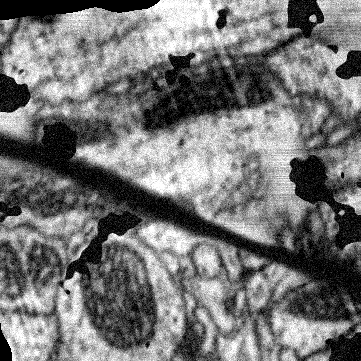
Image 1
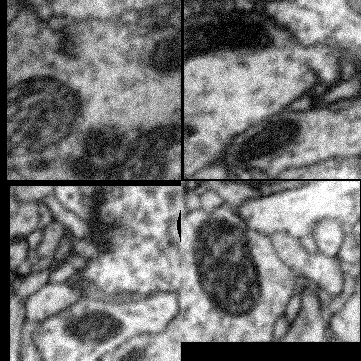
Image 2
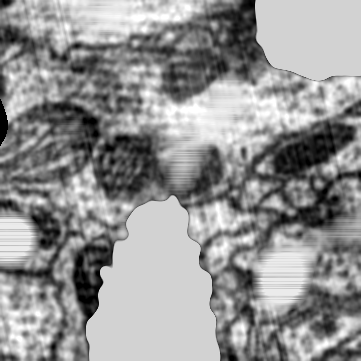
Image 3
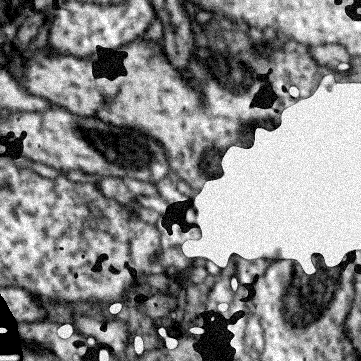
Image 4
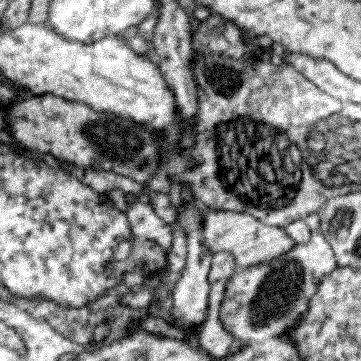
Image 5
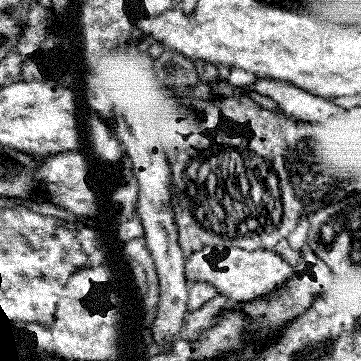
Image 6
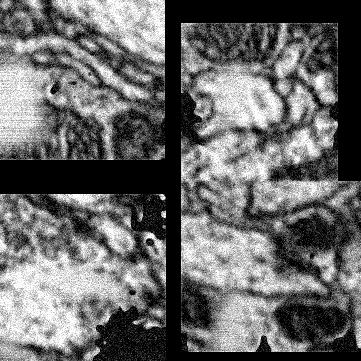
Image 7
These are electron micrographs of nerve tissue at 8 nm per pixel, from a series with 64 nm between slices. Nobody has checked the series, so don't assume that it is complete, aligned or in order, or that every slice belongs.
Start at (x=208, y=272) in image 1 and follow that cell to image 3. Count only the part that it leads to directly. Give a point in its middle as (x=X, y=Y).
(x=216, y=253)

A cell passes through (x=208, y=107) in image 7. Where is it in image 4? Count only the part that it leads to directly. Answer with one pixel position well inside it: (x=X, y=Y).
(x=250, y=266)

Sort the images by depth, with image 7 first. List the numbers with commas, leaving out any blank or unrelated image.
7, 6, 5, 4, 3, 2, 1

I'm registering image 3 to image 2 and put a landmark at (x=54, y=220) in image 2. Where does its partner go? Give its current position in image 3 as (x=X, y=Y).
(x=285, y=219)

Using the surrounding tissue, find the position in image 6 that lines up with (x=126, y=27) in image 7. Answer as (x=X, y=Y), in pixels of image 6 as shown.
(x=290, y=60)

